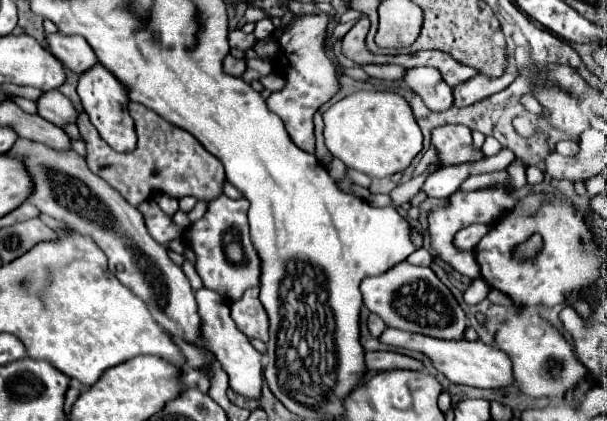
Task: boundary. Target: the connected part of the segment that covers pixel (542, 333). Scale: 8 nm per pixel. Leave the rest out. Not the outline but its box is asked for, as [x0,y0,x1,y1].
[497,311,587,397]

